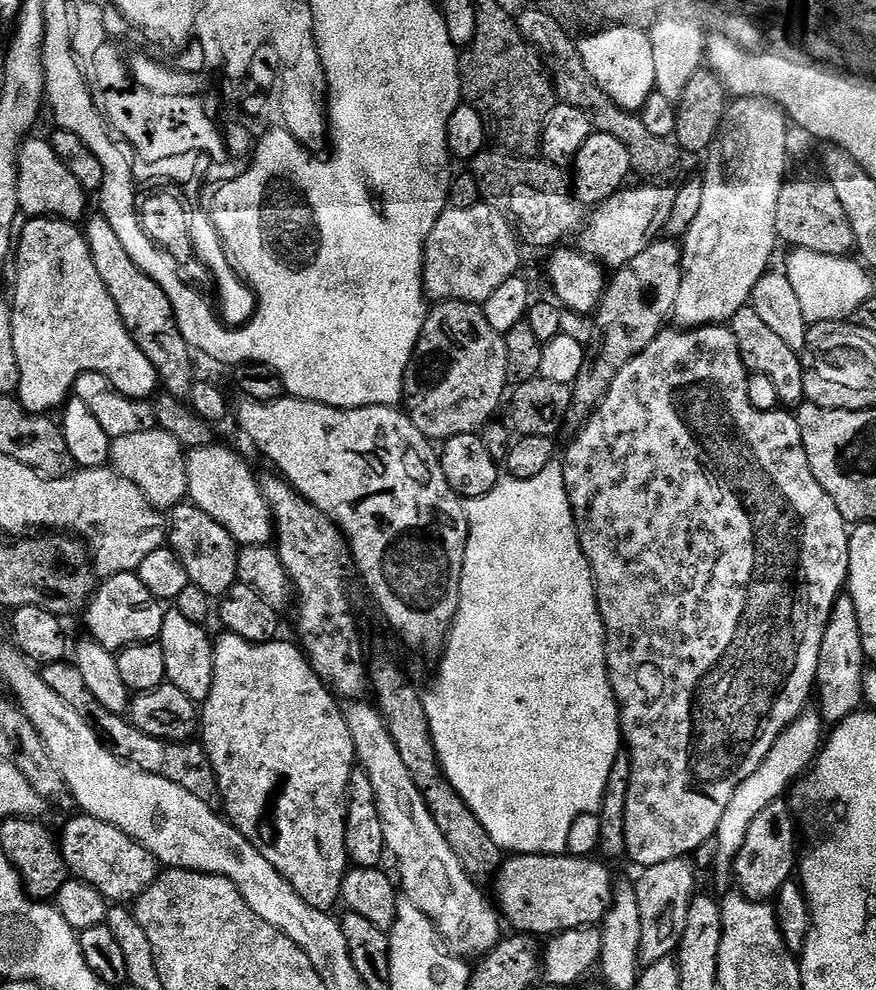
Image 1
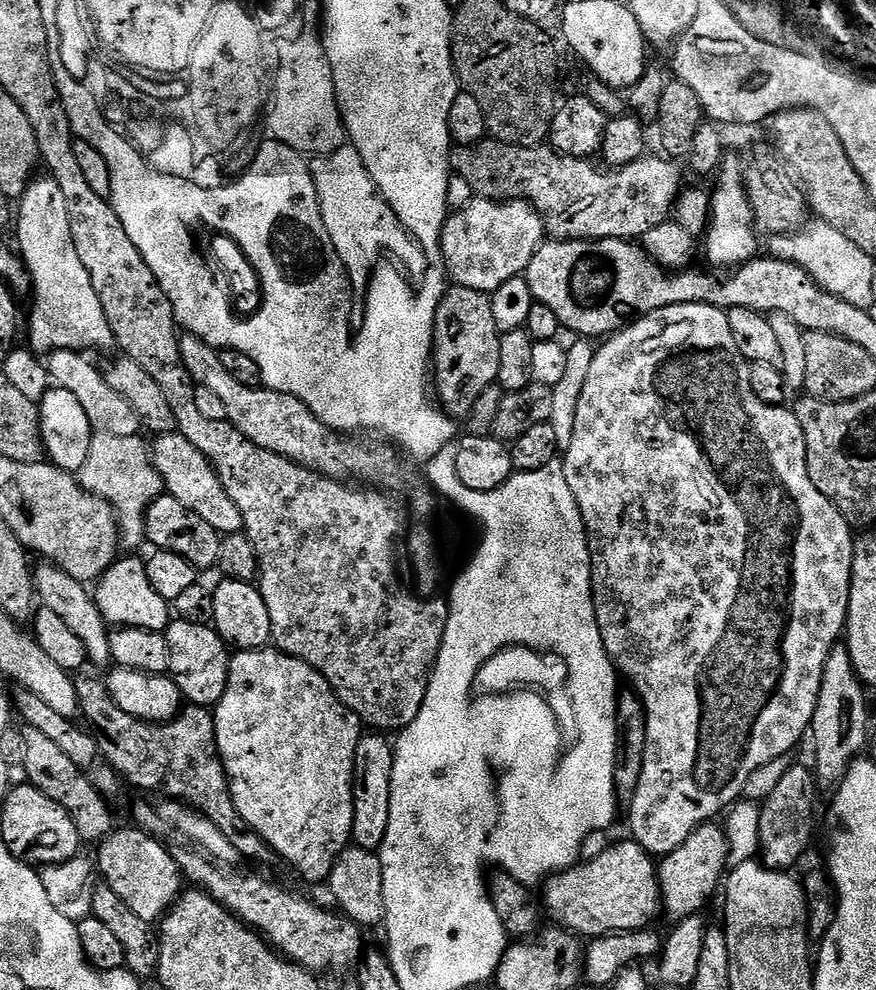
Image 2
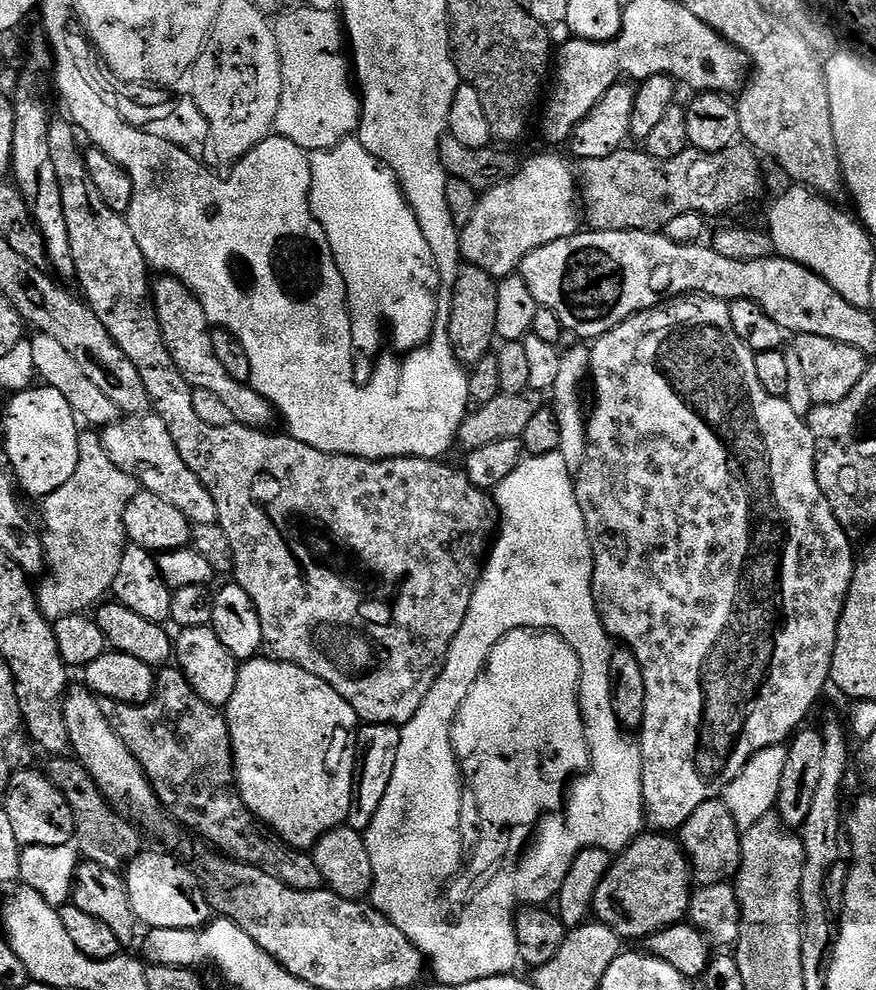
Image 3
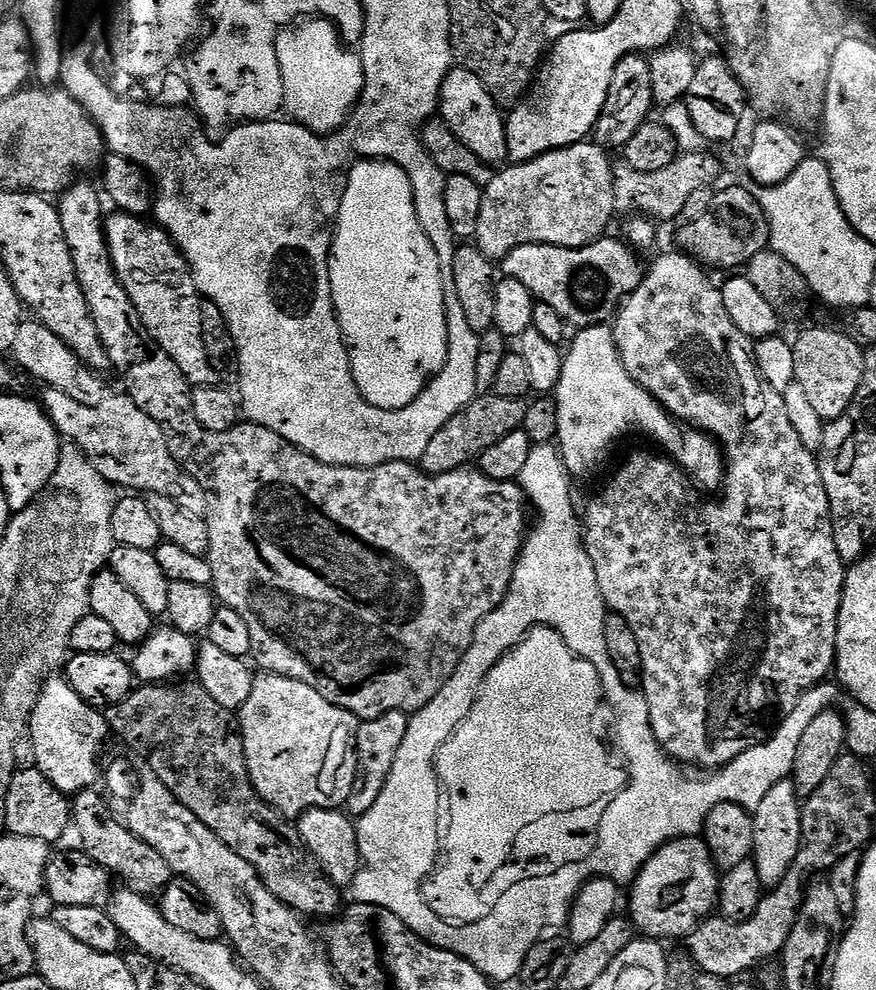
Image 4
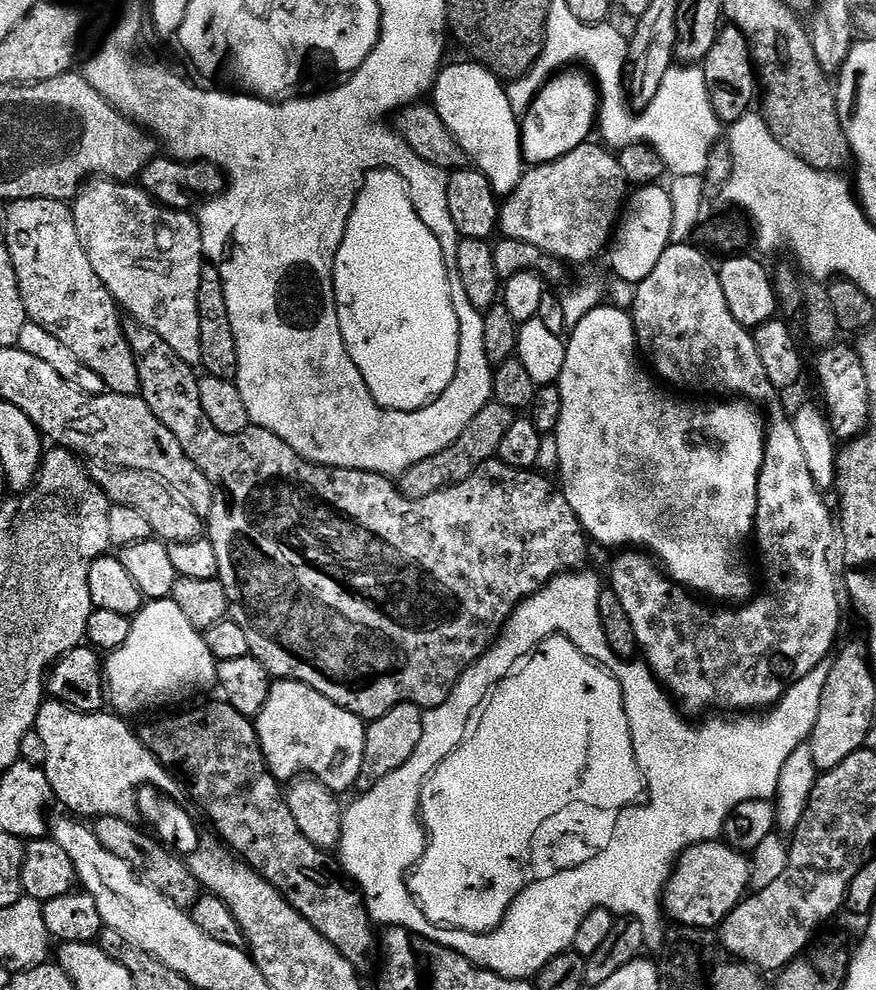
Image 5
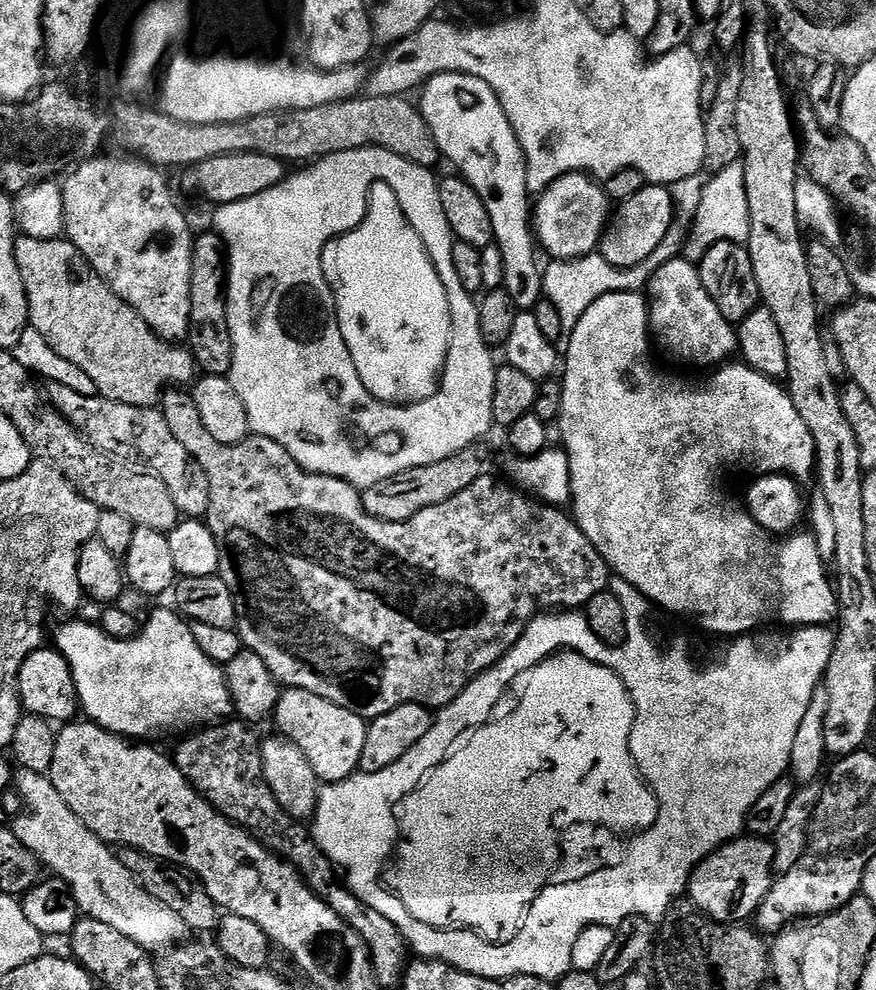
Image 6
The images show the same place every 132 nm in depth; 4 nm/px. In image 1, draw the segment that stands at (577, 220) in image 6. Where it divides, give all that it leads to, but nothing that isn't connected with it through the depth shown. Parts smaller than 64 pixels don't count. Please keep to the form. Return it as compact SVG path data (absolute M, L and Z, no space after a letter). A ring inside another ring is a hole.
M483 202L469 208L445 208L443 214L434 222L434 230L430 230L428 240L424 244L424 294L429 301L457 300L483 305L484 301L502 286L520 269L521 241L518 232L510 223L509 217L503 216Z

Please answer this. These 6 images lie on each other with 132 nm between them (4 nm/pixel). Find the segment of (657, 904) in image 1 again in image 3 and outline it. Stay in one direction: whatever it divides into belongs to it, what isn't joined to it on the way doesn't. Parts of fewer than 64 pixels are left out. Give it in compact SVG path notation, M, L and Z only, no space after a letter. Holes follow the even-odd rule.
M720 798L702 802L702 806L698 806L690 818L686 818L684 825L678 829L678 839L680 847L688 855L692 879L697 885L726 884L735 877L742 858L741 835L742 828L736 822L736 814Z

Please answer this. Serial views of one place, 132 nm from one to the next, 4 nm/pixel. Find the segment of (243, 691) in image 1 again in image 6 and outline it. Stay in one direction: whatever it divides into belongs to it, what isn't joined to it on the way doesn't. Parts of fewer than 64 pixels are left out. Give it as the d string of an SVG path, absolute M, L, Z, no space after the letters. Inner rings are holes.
M284 688L281 691L280 701L274 713L274 724L280 727L277 728L279 735L294 741L302 750L302 754L306 754L310 766L314 766L314 774L317 780L325 785L336 784L340 780L356 775L360 767L362 745L366 742L366 730L368 729L368 724L358 714L354 714L310 690Z

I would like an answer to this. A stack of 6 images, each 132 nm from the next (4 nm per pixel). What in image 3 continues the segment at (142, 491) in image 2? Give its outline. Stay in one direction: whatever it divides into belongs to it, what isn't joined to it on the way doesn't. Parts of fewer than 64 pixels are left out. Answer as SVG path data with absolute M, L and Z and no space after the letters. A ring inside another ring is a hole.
M96 430L81 431L78 442L78 466L74 469L74 474L66 481L66 486L58 486L54 494L45 496L42 500L42 539L46 553L46 575L39 581L41 584L38 584L38 607L49 622L61 620L70 614L87 613L95 609L111 593L114 578L118 578L118 570L122 567L122 554L130 544L124 529L126 506L130 506L130 498L134 498L137 491L138 485L134 477L126 474L126 470L118 470L118 466L110 462L102 443L101 433Z

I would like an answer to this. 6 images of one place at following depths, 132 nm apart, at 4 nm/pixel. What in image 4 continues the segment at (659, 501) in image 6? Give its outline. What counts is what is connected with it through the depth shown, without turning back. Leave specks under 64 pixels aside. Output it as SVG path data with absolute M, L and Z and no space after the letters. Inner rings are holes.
M593 326L581 328L575 333L566 348L562 378L556 387L554 399L558 406L556 440L564 465L573 477L584 476L587 472L594 471L596 463L607 454L608 447L615 440L622 439L627 432L645 432L646 435L653 436L665 448L661 449L675 460L701 489L719 489L723 485L726 475L724 449L708 433L699 430L685 430L681 427L673 417L668 415L665 408L631 376L620 357L620 350L616 345L616 334L611 327Z

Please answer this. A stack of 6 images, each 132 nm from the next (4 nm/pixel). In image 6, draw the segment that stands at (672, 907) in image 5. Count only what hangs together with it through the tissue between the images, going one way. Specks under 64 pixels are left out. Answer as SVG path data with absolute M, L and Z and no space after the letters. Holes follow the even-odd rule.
M751 834L741 835L737 839L729 840L727 844L721 844L720 849L712 852L692 871L692 877L688 879L687 899L695 904L698 911L723 924L738 924L751 921L758 909L760 909L760 904L766 898L766 894L772 888L774 879L773 866L774 843L771 839Z

